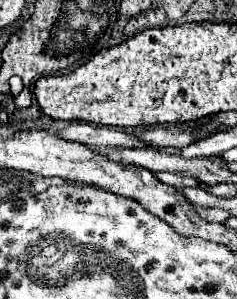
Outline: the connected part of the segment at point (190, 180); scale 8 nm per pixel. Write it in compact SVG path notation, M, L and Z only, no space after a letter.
M160 171L156 173L156 177L166 183L166 185L174 185L176 189L182 189L182 187L192 187L192 185L200 185L200 181L196 177L188 177L188 175L182 175L182 173L168 173L168 171Z

